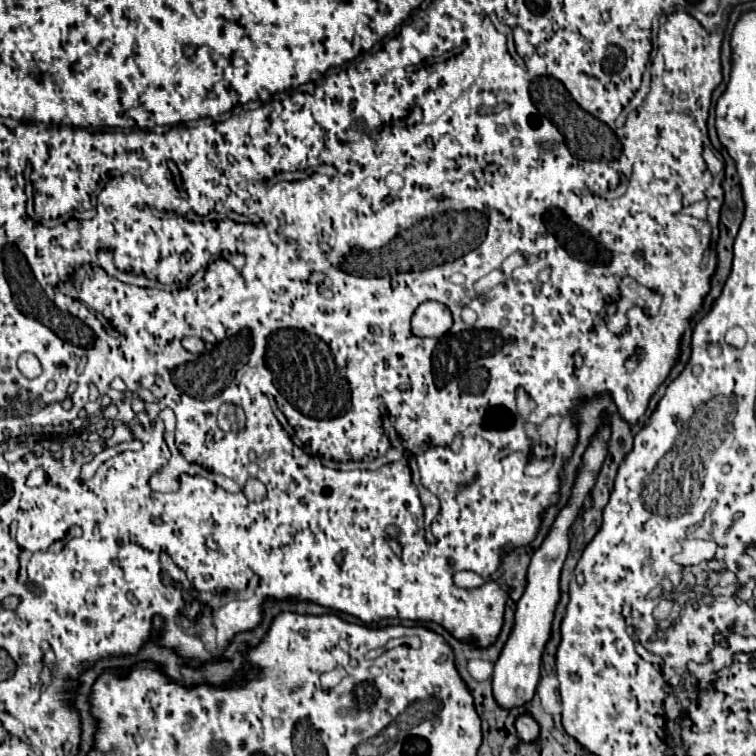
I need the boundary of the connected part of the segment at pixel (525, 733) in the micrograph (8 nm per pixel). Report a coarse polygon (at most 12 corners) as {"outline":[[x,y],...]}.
{"outline":[[528,713],[517,718],[516,727],[524,741],[538,737],[538,725]]}

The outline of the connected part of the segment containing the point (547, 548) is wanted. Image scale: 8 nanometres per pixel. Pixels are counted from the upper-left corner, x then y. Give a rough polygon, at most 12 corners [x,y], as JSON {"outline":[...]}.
{"outline":[[604,425],[570,503],[534,553],[516,625],[494,665],[502,709],[532,701],[560,599],[568,529],[606,457]]}

